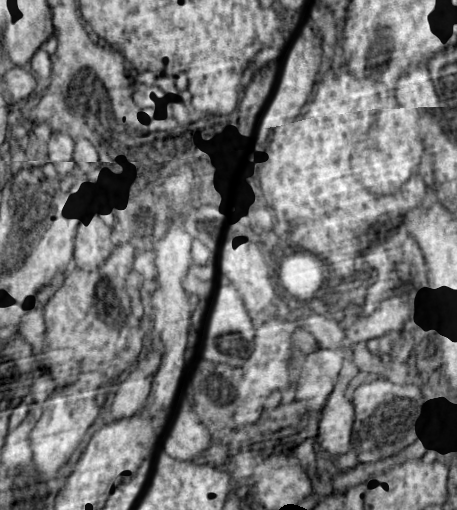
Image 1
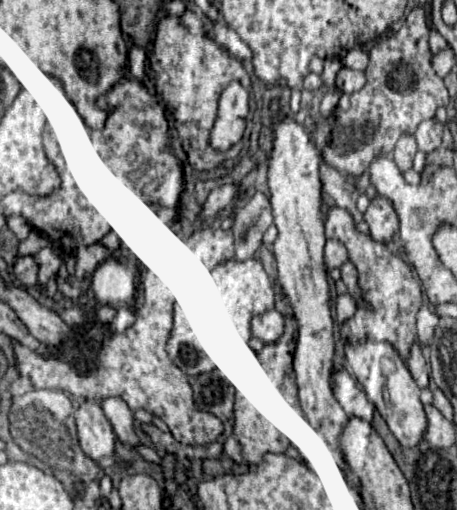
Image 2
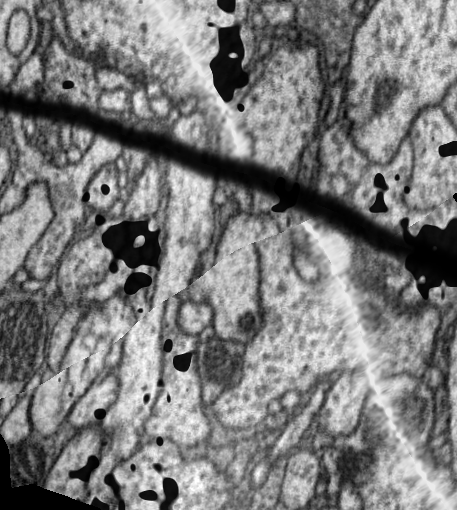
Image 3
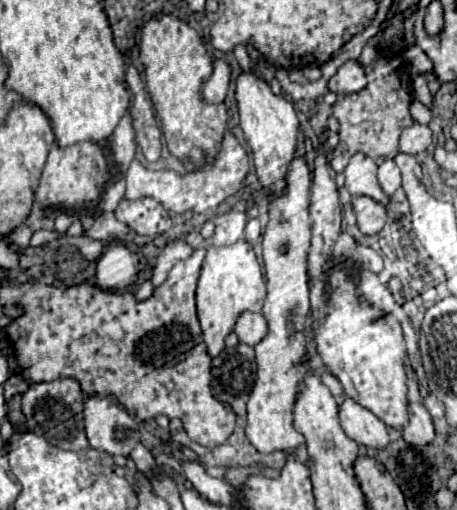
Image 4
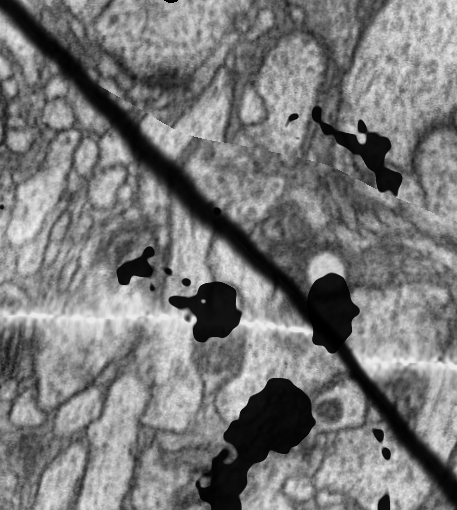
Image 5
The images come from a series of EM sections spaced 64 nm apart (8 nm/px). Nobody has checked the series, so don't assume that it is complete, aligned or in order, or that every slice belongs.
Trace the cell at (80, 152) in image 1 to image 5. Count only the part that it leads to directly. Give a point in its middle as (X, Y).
(84, 159)

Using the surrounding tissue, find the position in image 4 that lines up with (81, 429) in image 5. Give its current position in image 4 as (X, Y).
(363, 446)

